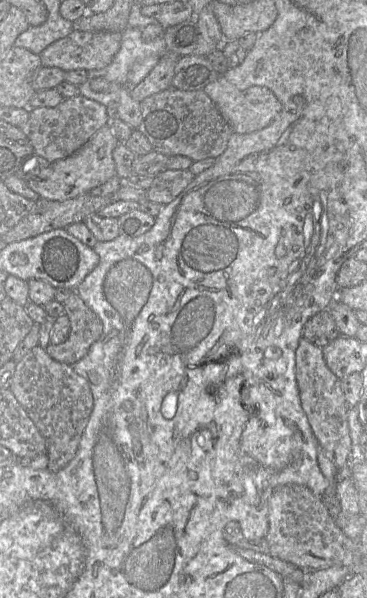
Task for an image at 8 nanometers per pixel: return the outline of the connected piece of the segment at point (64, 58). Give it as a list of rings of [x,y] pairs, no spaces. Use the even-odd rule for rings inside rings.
[[[73,31],[39,54],[42,66],[57,67],[66,72],[103,69],[119,51],[122,33]]]

